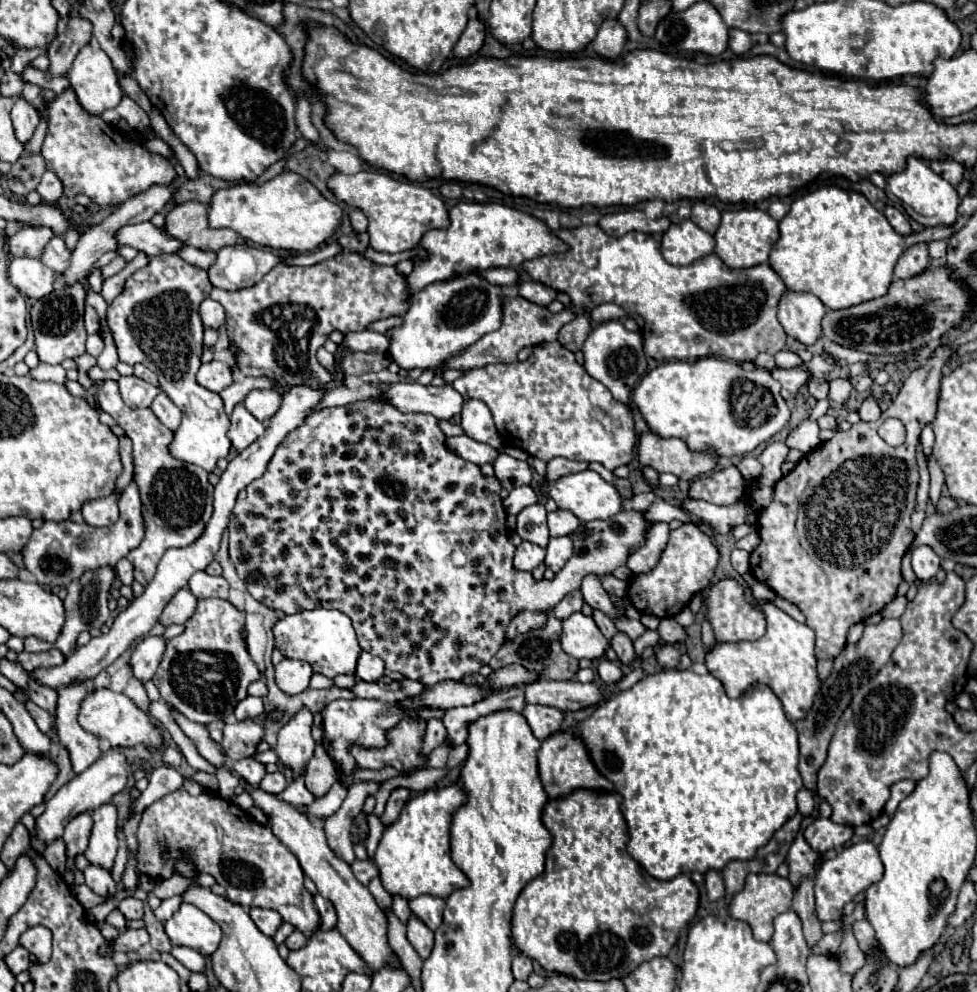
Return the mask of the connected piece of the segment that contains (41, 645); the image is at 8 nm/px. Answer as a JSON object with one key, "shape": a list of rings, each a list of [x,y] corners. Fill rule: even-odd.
{"shape":[[[27,637],[25,639],[25,651],[29,653],[41,653],[41,651],[49,651],[53,645],[43,641],[43,639],[37,639],[37,637]]]}

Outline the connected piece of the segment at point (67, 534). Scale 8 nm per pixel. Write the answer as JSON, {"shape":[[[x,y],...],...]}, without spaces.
{"shape":[[[135,481],[121,493],[119,497],[121,517],[117,523],[101,529],[91,529],[89,525],[77,525],[73,521],[45,521],[43,527],[31,533],[29,543],[23,549],[25,567],[35,575],[39,585],[69,585],[73,579],[81,577],[87,569],[97,569],[103,565],[115,567],[115,563],[133,547],[139,547],[145,537],[145,521],[143,521],[143,503],[139,499],[139,491]]]}

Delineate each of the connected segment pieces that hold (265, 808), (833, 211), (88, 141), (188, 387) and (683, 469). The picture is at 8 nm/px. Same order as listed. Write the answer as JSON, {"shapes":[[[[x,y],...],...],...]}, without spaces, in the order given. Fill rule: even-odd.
{"shapes":[[[[241,781],[245,791],[251,795],[255,807],[259,807],[267,819],[271,831],[277,835],[277,839],[289,847],[289,851],[297,857],[301,863],[303,873],[317,885],[319,895],[329,899],[337,911],[337,929],[347,939],[347,943],[367,961],[371,971],[379,971],[387,963],[397,963],[397,957],[393,955],[389,943],[387,943],[387,919],[381,907],[375,903],[373,895],[365,885],[361,885],[351,867],[333,853],[333,849],[327,843],[327,837],[321,827],[315,827],[305,813],[301,813],[295,805],[281,801],[277,795],[261,791],[259,787],[253,787],[245,781]]],[[[829,185],[795,199],[789,213],[779,221],[779,231],[781,237],[769,255],[769,265],[787,289],[813,293],[829,309],[847,309],[883,297],[893,281],[893,267],[901,253],[919,241],[949,239],[955,225],[927,227],[923,233],[905,237],[893,231],[885,215],[863,193]]],[[[71,89],[61,93],[53,103],[47,103],[47,117],[49,131],[41,155],[47,161],[47,169],[61,179],[63,195],[69,199],[83,193],[101,207],[117,207],[129,197],[147,191],[151,185],[169,185],[177,179],[175,167],[165,157],[125,139],[99,115],[89,115],[77,103],[77,95]]],[[[157,255],[149,259],[149,265],[133,273],[123,293],[109,305],[107,323],[113,331],[119,359],[129,365],[141,363],[157,373],[161,389],[183,413],[169,453],[175,459],[199,465],[211,473],[217,459],[227,457],[231,451],[231,441],[227,439],[229,417],[223,409],[223,399],[219,393],[201,387],[195,379],[203,353],[199,303],[209,297],[213,285],[205,269],[185,263],[179,255]]],[[[647,431],[639,435],[637,459],[643,467],[653,467],[657,473],[673,473],[683,481],[693,481],[711,473],[719,455],[713,451],[691,451],[681,439],[665,439]]]]}

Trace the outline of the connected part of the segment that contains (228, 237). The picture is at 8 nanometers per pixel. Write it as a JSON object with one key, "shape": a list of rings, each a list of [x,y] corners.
{"shape":[[[185,201],[167,213],[165,231],[189,247],[219,251],[227,245],[237,245],[239,235],[231,229],[213,229],[207,221],[207,205]]]}

